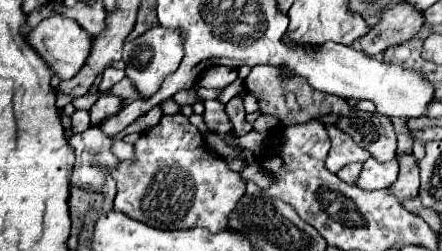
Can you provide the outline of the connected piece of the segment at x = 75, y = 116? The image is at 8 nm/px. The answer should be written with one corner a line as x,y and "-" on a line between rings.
75,110
71,114
71,132
81,134
87,128
89,128
89,112
87,110

